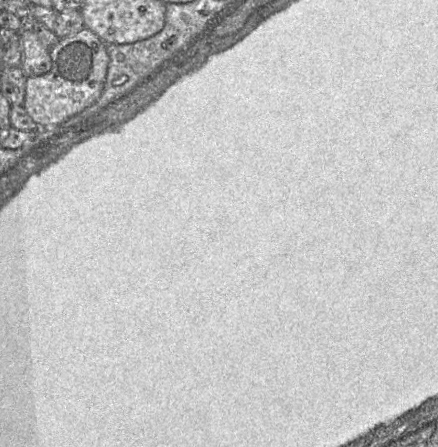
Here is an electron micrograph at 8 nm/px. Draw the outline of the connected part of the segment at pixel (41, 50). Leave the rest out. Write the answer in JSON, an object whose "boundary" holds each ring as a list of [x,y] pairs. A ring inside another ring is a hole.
{"boundary":[[[28,26],[18,33],[22,45],[21,68],[26,77],[48,73],[52,66],[50,49],[42,44],[38,36]]]}

